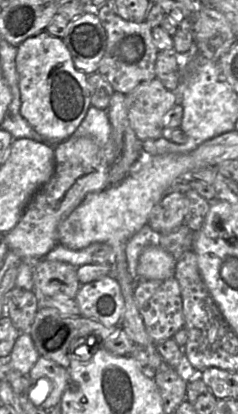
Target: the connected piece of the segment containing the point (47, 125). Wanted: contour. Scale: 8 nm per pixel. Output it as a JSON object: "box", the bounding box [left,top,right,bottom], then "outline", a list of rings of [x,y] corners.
{"box":[16,31,91,145],"outline":[[[47,31],[27,38],[17,47],[16,71],[22,117],[51,145],[71,137],[91,106],[91,98],[88,76],[74,66],[63,40]]]}

